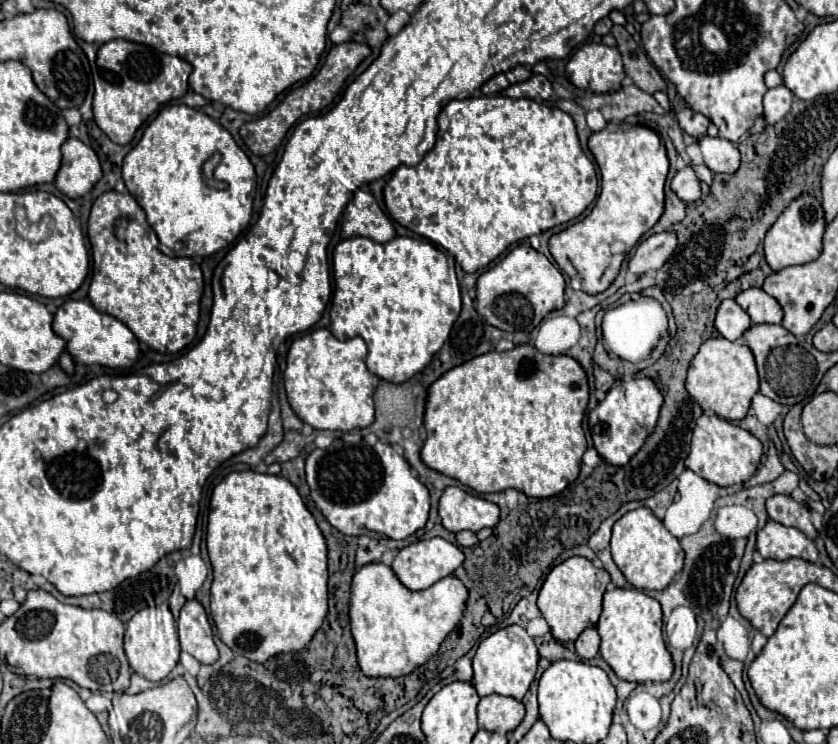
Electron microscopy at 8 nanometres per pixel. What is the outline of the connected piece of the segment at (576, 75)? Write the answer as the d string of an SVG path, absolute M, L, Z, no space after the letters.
M584 43L568 59L566 71L572 85L592 93L616 91L626 77L618 49L602 43Z

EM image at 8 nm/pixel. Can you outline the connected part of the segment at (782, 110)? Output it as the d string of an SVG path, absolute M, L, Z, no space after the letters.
M774 87L768 89L764 95L764 113L766 113L766 123L776 123L778 119L782 119L788 111L790 111L790 103L792 103L794 93L786 87Z

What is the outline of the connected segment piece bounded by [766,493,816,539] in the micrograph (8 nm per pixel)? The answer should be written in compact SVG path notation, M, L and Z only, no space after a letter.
M772 495L766 499L766 511L772 521L778 521L786 527L800 529L808 539L816 539L816 529L810 521L810 509L790 495Z

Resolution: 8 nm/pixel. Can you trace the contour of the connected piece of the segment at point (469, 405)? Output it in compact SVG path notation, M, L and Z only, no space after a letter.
M530 343L502 353L478 355L452 367L428 387L424 411L426 441L420 459L426 467L460 481L476 493L498 493L512 487L528 497L552 497L580 473L580 459L586 451L582 417L588 399L586 373L568 355L542 355Z

